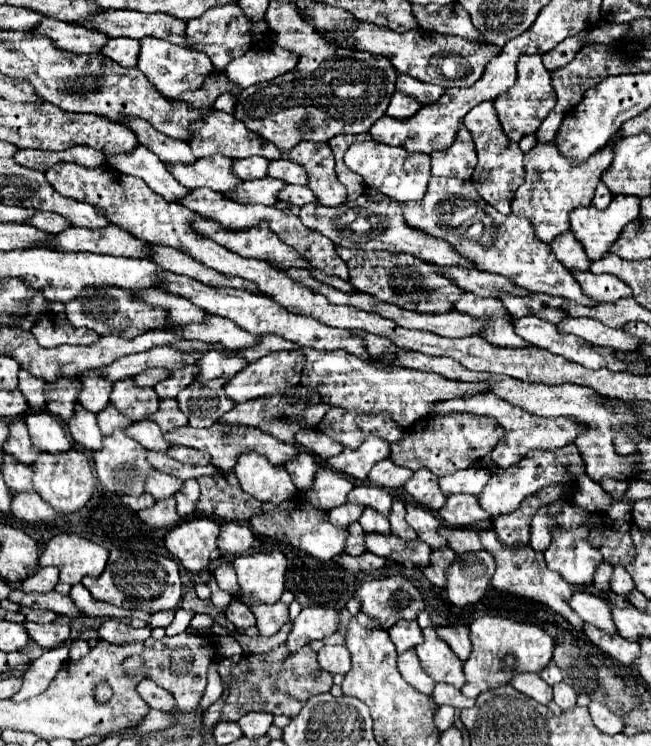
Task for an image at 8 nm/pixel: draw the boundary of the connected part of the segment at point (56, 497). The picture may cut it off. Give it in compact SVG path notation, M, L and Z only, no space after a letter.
M73 446L67 452L59 452L59 454L41 452L39 458L31 464L31 468L33 468L33 488L35 488L35 492L49 506L53 506L57 512L77 512L79 508L83 508L87 504L87 500L93 494L95 478L93 478L91 466L89 466L89 458L77 446Z

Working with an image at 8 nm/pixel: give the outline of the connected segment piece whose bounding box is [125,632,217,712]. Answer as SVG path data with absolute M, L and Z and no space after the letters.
M177 634L173 638L165 636L161 640L149 638L145 640L145 650L139 656L127 660L125 670L131 674L135 670L147 668L149 670L149 678L155 680L159 686L163 686L165 690L169 690L175 696L175 704L179 712L191 712L199 706L199 700L203 696L205 684L207 684L207 668L215 658L215 642L211 642L209 636L201 636L201 634Z

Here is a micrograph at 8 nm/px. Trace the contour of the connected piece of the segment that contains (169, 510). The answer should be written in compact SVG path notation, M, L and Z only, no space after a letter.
M165 498L155 502L151 508L145 508L141 512L137 512L137 516L153 528L173 528L181 518L175 510L175 498Z

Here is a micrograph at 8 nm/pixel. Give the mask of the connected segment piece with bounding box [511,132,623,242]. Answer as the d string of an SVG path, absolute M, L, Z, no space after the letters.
M621 132L615 134L615 140L611 140L603 150L595 152L595 156L589 156L585 162L573 162L567 160L557 148L555 142L549 144L537 144L533 150L525 154L525 182L515 192L515 198L511 202L513 214L529 218L535 228L535 236L541 242L551 242L559 234L569 230L569 214L571 210L579 206L589 206L595 194L595 186L601 180L601 174L611 166L613 160L613 146L621 140Z

